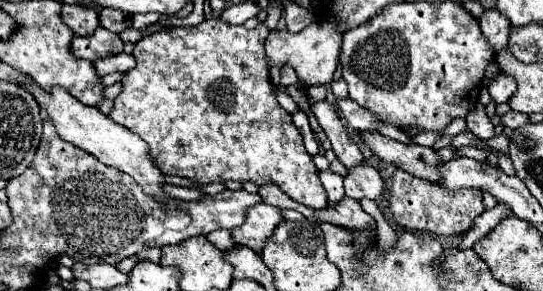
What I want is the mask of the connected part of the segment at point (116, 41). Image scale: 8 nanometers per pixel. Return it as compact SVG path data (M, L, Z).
M98 27L96 33L88 37L80 37L80 35L72 37L72 55L78 59L96 61L106 55L116 55L122 51L124 51L124 43L118 37L118 33L112 33L104 27Z

